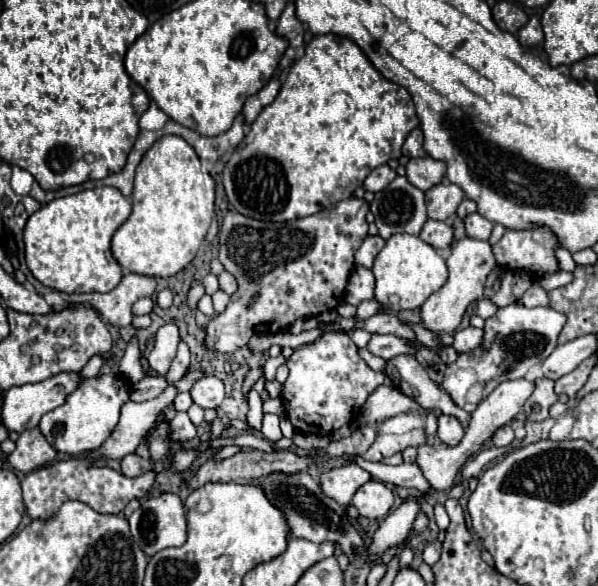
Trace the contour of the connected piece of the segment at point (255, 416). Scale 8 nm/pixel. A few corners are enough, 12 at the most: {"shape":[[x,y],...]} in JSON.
{"shape":[[255,389],[249,391],[247,423],[255,431],[261,429],[263,409]]}

